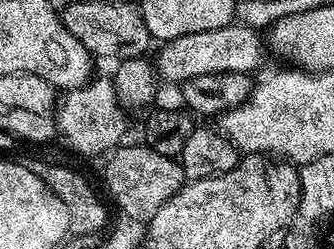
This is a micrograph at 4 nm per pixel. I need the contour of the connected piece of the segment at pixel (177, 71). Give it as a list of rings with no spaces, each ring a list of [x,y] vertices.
[[[239,23],[220,27],[216,31],[200,31],[196,35],[184,35],[180,39],[172,39],[161,46],[158,53],[159,78],[181,83],[196,79],[196,75],[212,75],[213,73],[249,73],[262,61],[262,49],[258,46],[259,35],[253,28]]]

